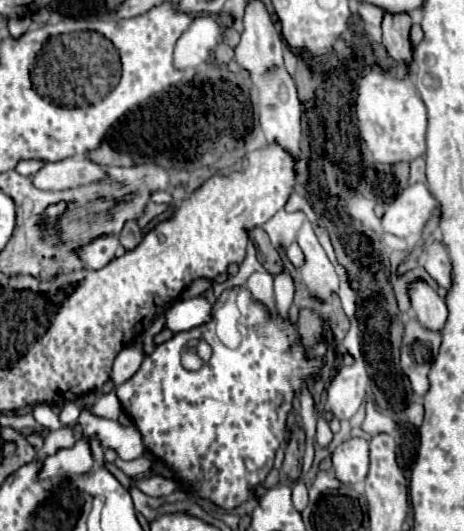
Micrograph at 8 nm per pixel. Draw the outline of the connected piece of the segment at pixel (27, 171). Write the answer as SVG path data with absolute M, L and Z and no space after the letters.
M37 159L21 161L21 163L17 165L17 171L19 171L21 175L35 175L43 165L45 165L45 163L43 163L43 161L37 161Z

